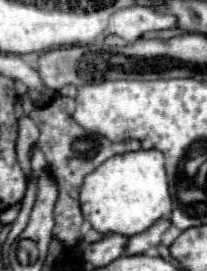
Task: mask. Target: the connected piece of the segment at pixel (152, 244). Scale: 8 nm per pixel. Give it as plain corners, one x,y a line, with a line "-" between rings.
161,219
153,223
145,233
133,235
131,241
127,243
127,253
129,255
141,255
141,253
151,253
155,247
161,243
161,235
171,227
169,219

